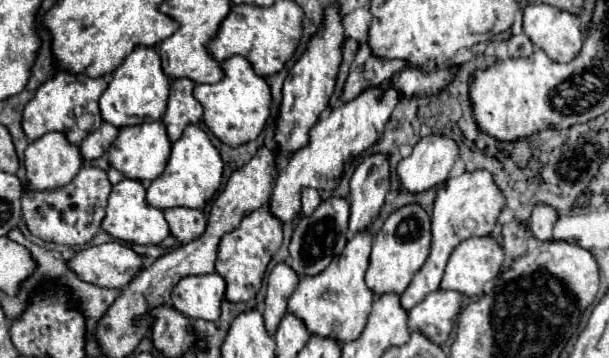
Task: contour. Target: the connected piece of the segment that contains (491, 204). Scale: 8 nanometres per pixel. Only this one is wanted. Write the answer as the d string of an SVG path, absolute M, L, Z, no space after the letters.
M474 170L474 172L464 172L458 178L448 178L446 184L438 190L438 196L434 200L434 210L432 210L432 250L428 260L424 262L424 266L414 274L410 286L404 290L402 294L402 306L406 310L410 310L412 306L416 306L420 300L424 300L430 292L438 290L442 274L444 274L444 266L448 256L452 254L452 250L458 246L458 234L456 228L466 228L466 236L462 236L462 240L470 238L470 236L488 236L498 220L498 214L504 208L504 196L500 192L500 188L494 184L494 178L488 170Z

